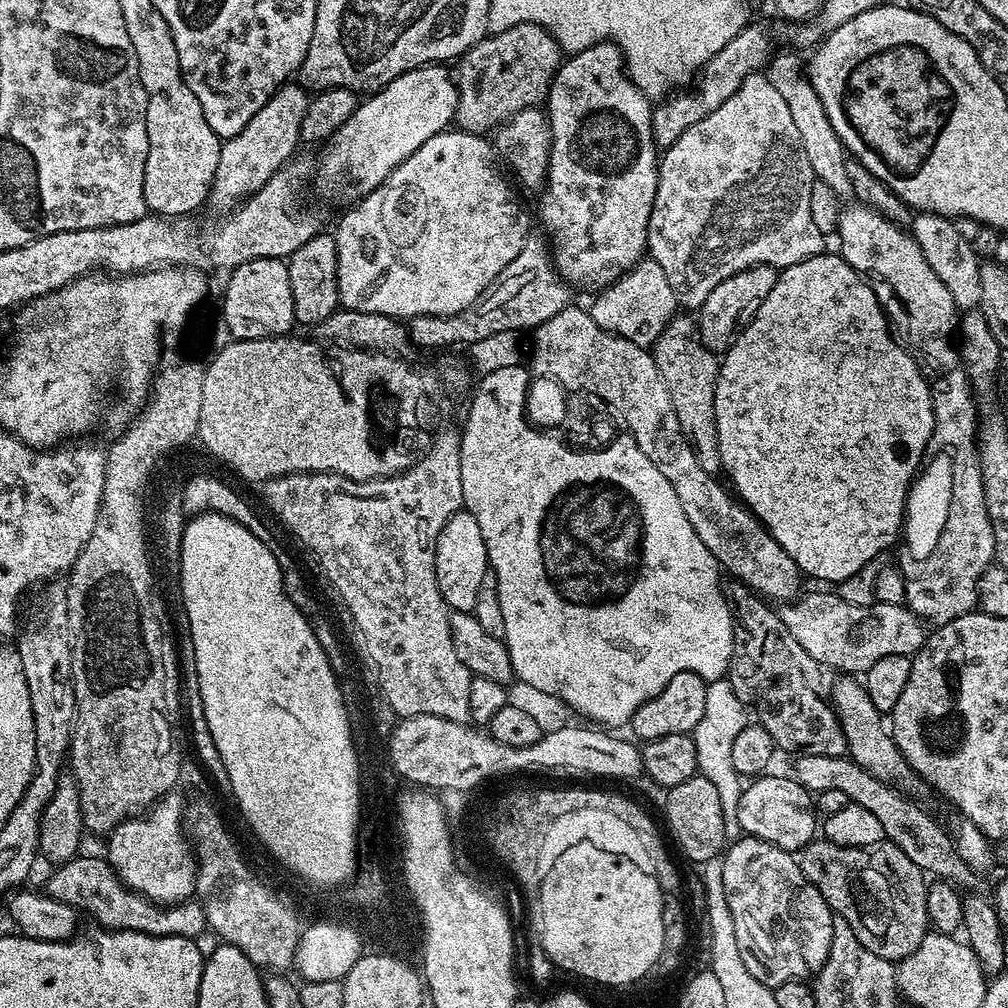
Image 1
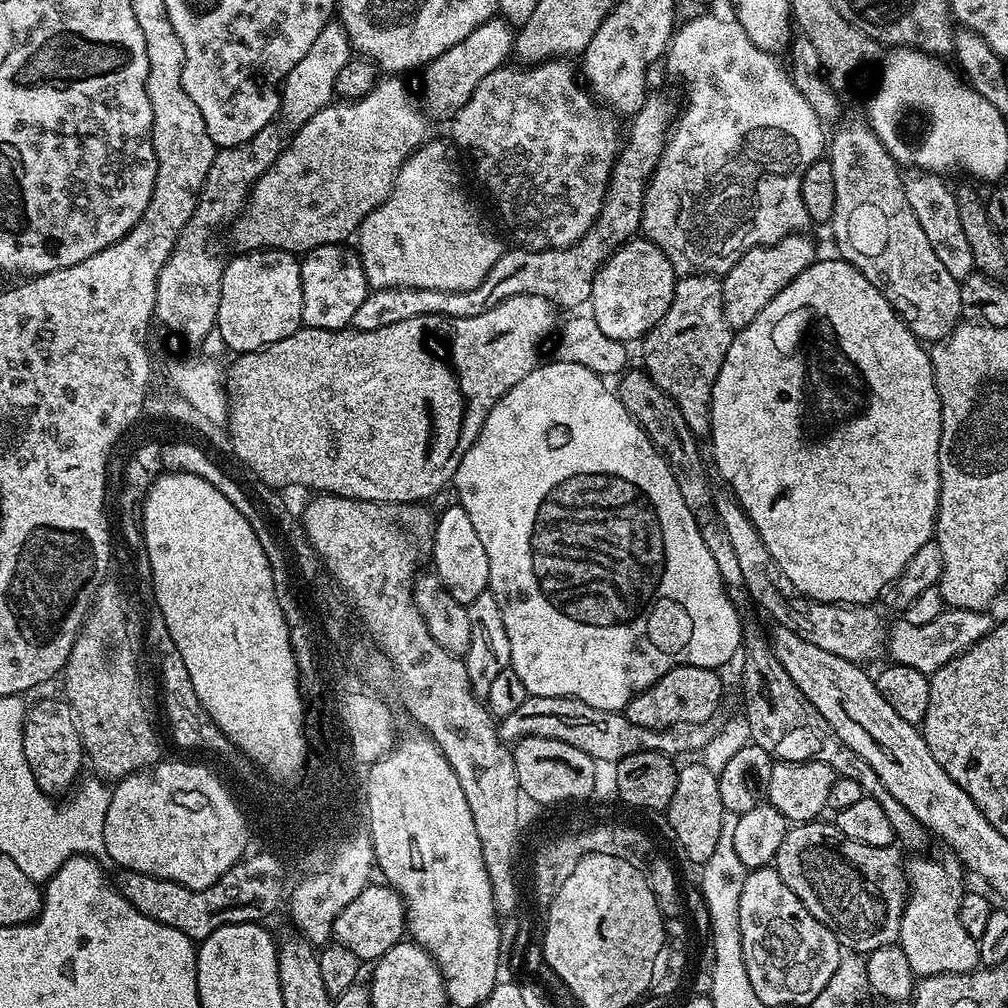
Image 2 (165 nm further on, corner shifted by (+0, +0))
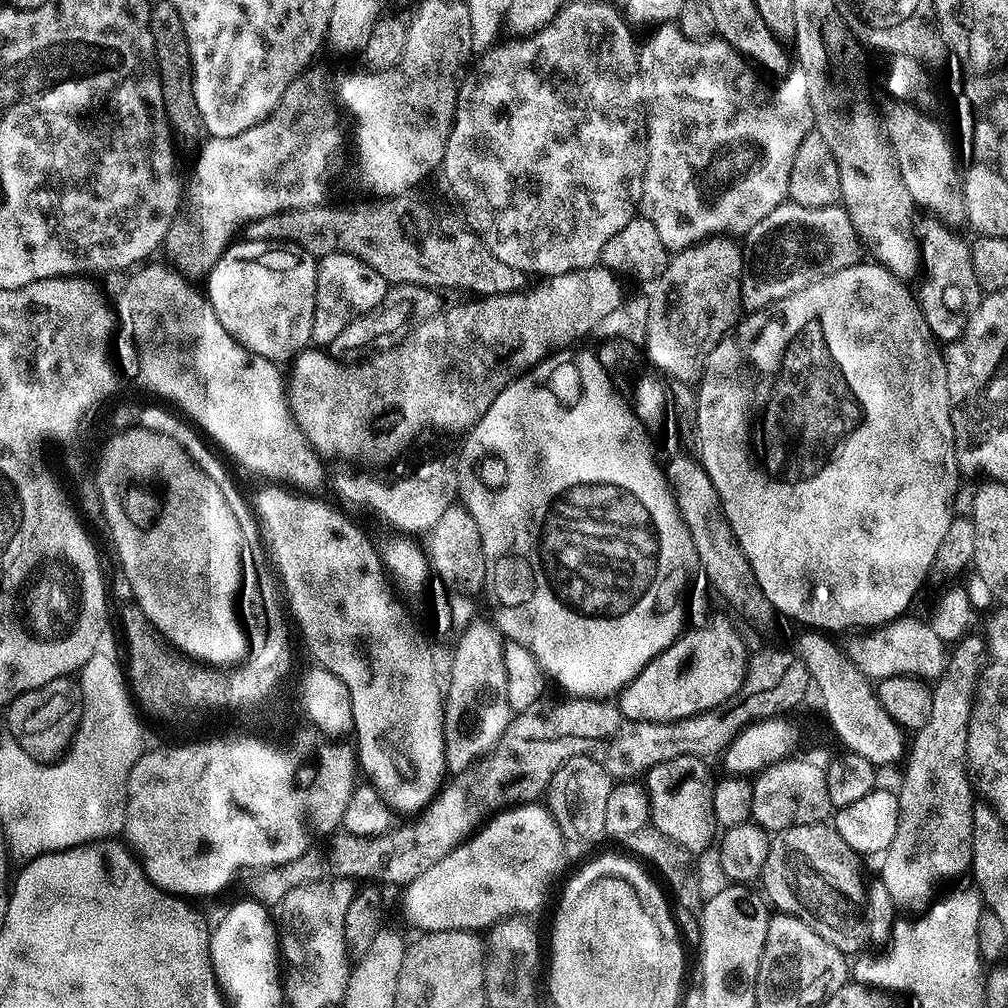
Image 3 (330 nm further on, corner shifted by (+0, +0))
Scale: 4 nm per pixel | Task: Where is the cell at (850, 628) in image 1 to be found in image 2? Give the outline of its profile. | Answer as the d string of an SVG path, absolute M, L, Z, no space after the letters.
M945 607L932 622L926 622L925 625L910 625L905 622L891 625L886 641L887 659L891 663L905 664L925 674L934 673L946 666L946 662L974 646L974 642L978 642L994 627L994 620L988 615L987 611Z

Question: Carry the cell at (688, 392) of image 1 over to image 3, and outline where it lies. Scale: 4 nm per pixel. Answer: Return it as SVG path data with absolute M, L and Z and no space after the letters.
M732 238L704 240L669 259L654 281L656 293L648 296L649 317L642 345L647 363L657 373L684 384L695 385L699 381L714 346L738 323L743 273L744 253Z

